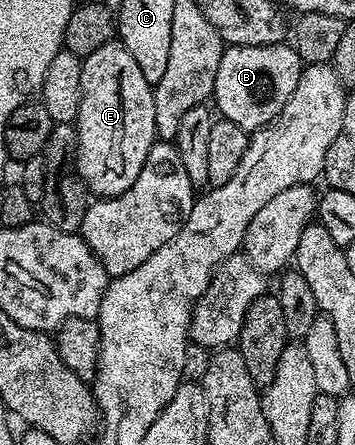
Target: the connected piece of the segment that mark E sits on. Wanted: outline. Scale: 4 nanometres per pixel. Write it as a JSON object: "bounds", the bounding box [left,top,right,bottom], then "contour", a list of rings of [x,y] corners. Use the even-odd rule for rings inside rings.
{"bounds":[76,41,158,199],"contour":[[[111,41],[100,45],[96,53],[82,59],[80,73],[80,109],[76,120],[78,132],[78,150],[76,152],[76,175],[86,185],[91,196],[111,199],[114,195],[124,193],[140,177],[146,158],[154,148],[158,130],[156,129],[156,109],[154,108],[154,88],[144,81],[140,65],[128,53],[121,41]]]}

